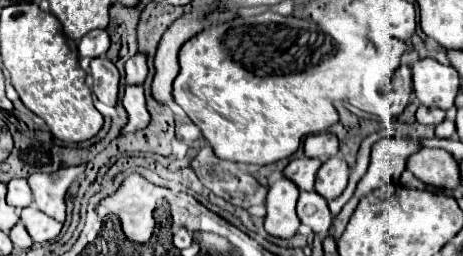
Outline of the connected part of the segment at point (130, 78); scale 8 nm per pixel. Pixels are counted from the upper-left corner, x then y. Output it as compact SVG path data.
M135 54L125 62L125 86L139 86L147 78L147 64L143 54Z

